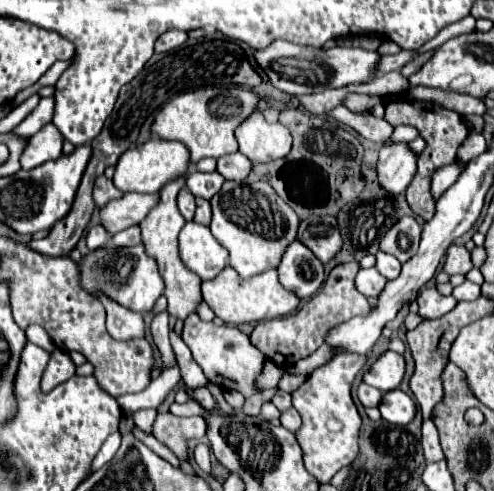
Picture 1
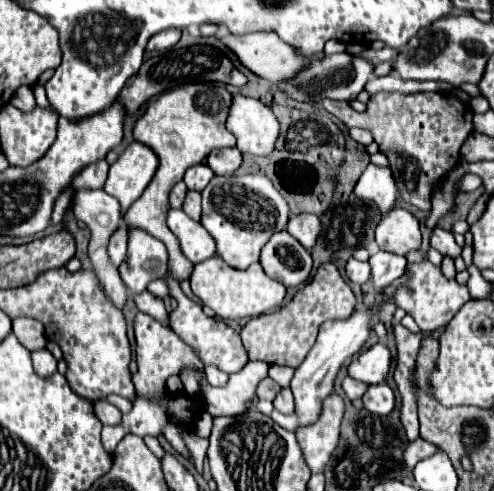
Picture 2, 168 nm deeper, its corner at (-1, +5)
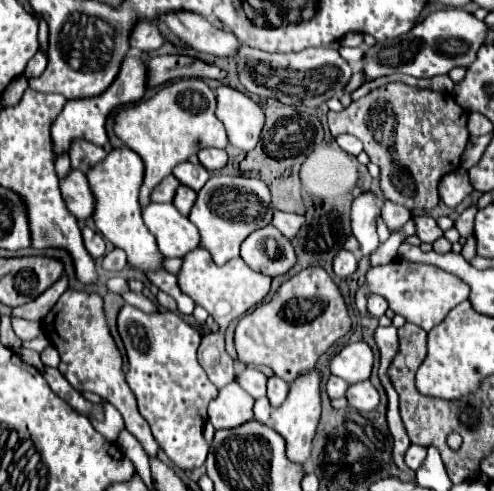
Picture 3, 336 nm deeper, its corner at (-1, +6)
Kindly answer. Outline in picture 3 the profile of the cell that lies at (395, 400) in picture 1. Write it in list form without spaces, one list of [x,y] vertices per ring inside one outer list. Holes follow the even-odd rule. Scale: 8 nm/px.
[[[370,381],[354,383],[348,389],[348,403],[358,411],[372,411],[376,405],[380,405],[380,395]]]

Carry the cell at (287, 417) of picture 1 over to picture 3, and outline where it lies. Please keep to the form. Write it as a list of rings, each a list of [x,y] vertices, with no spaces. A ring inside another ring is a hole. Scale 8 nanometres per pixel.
[[[270,377],[268,379],[268,399],[272,407],[280,407],[286,401],[288,395],[288,383],[282,381],[280,377]]]

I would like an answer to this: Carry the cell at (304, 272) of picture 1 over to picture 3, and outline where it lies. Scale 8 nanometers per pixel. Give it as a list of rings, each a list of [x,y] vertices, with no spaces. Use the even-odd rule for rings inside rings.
[[[274,225],[248,235],[240,249],[240,257],[254,271],[270,277],[284,275],[296,265],[296,251],[290,239],[286,239]]]

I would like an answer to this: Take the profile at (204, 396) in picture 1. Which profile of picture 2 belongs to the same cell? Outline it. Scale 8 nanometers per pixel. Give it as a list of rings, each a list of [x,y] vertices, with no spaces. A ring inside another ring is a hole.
[[[248,362],[248,366],[230,376],[224,388],[204,386],[202,402],[206,412],[212,416],[244,414],[252,406],[258,382],[268,376],[268,368],[264,362]]]

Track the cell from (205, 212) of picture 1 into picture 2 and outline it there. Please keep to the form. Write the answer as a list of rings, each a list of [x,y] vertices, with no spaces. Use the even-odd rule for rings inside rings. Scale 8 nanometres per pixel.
[[[188,192],[188,194],[186,194],[186,200],[184,200],[182,210],[184,210],[192,220],[200,220],[200,214],[202,214],[200,200],[202,200],[200,192]]]

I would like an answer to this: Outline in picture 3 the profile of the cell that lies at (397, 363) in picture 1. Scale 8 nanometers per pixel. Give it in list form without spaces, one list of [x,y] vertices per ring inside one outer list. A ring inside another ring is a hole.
[[[348,343],[330,363],[330,371],[348,383],[370,379],[374,367],[374,353],[368,343]]]

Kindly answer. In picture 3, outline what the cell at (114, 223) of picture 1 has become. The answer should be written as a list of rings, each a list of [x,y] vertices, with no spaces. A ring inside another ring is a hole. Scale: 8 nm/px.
[[[70,171],[70,175],[60,181],[60,189],[62,189],[62,199],[64,199],[66,207],[68,207],[68,211],[78,221],[90,219],[94,215],[96,197],[94,197],[84,173]]]

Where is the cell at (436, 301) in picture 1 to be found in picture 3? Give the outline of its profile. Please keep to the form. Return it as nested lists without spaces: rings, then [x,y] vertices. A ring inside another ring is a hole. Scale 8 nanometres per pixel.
[[[394,259],[392,263],[371,268],[366,274],[364,287],[360,287],[356,293],[356,305],[360,311],[364,311],[364,301],[370,293],[380,293],[382,297],[386,297],[386,301],[394,313],[404,315],[410,323],[416,323],[424,331],[430,331],[444,321],[444,317],[450,313],[450,309],[454,309],[458,303],[468,299],[470,289],[456,275],[452,275],[440,267]]]

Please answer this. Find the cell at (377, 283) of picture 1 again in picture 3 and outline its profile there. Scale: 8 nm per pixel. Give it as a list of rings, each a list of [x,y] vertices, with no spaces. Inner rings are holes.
[[[340,251],[334,259],[334,273],[338,277],[350,277],[358,269],[358,259],[350,251]]]

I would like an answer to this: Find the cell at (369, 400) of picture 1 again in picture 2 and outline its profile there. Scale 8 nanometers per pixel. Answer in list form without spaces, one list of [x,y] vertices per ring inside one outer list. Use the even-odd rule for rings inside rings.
[[[346,376],[344,380],[342,380],[342,390],[344,390],[344,394],[350,398],[350,400],[356,400],[356,398],[360,398],[364,392],[366,392],[366,384],[364,382],[358,382],[358,380],[352,380],[350,376]]]

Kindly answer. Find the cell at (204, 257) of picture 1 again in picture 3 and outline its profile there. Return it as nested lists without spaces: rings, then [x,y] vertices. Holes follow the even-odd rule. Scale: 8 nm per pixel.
[[[150,203],[144,207],[142,217],[166,257],[182,259],[200,247],[200,233],[196,225],[188,217],[180,215],[172,203]]]

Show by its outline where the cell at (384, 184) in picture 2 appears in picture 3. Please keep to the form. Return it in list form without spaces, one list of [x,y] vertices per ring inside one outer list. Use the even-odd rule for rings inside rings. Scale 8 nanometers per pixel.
[[[364,191],[352,203],[352,233],[360,243],[360,253],[370,255],[378,247],[376,225],[382,217],[382,207],[372,191]]]

